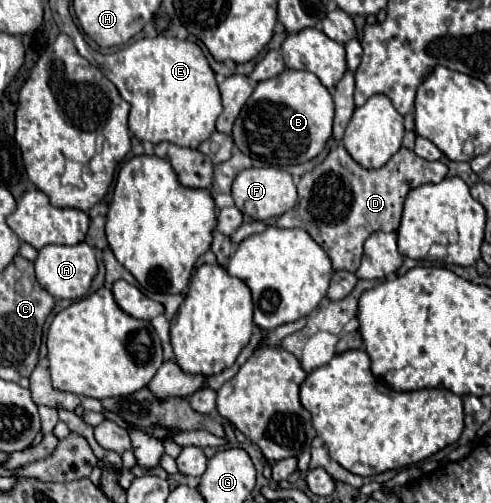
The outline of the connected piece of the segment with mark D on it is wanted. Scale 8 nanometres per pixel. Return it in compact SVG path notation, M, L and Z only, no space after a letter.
M344 145L334 147L328 157L316 165L312 171L304 173L298 183L298 207L286 211L282 217L278 217L278 227L298 227L304 229L332 259L334 271L356 271L362 259L362 245L366 237L370 237L376 231L396 231L402 217L402 205L410 189L420 187L424 183L440 183L448 173L448 167L442 161L426 161L420 159L414 151L402 147L384 167L380 169L364 169L358 165L350 153L344 149Z

